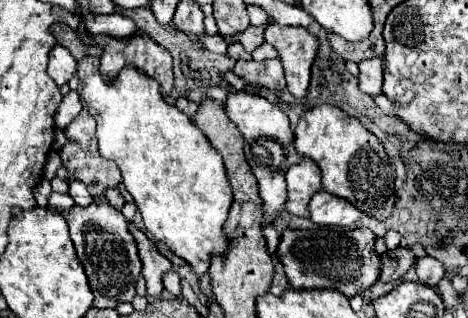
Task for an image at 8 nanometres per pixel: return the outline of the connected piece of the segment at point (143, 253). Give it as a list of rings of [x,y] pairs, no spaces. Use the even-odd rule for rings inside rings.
[[[130,224],[130,232],[134,240],[138,242],[138,256],[142,260],[142,276],[146,278],[146,288],[152,298],[160,298],[164,292],[162,278],[168,270],[172,270],[172,262],[158,252],[154,242],[146,238],[144,232],[140,232],[134,224]]]

